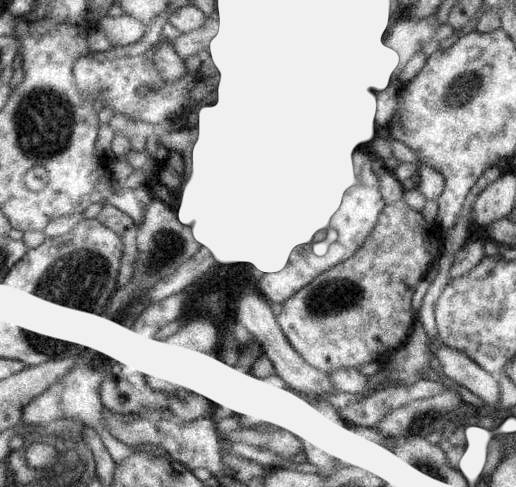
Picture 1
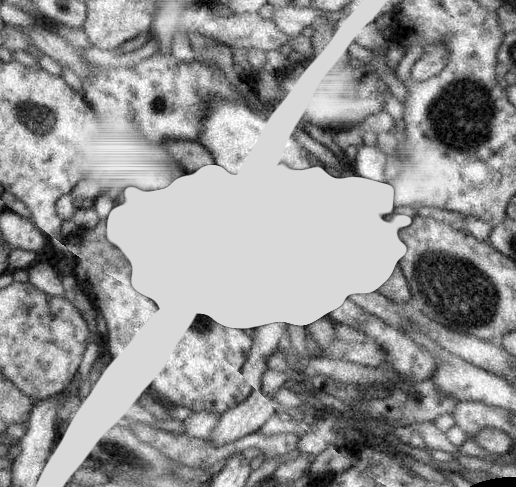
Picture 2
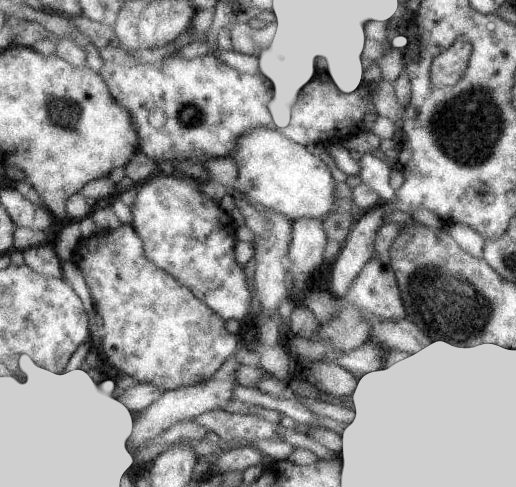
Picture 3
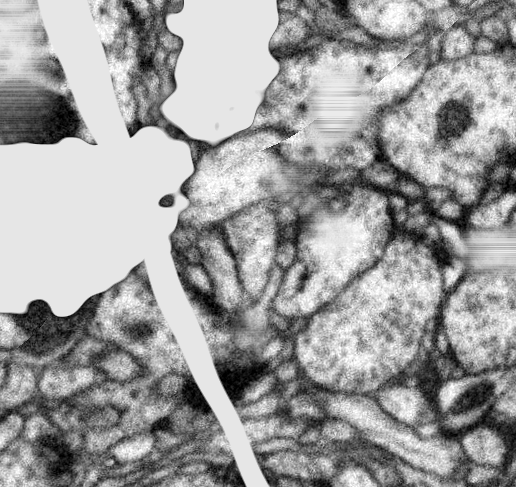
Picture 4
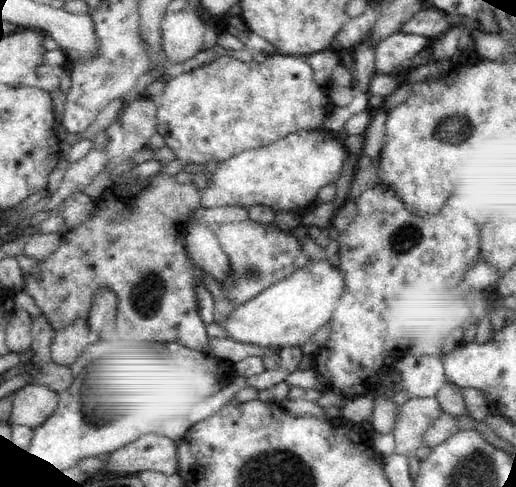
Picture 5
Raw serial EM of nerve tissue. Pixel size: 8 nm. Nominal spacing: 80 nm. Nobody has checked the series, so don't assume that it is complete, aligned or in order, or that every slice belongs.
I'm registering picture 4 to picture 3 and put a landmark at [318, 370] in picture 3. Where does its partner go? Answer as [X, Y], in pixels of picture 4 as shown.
[180, 380]

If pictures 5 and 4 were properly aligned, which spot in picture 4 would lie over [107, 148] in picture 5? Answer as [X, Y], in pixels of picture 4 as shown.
[275, 424]

